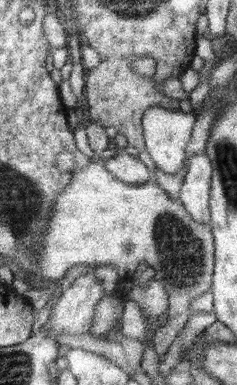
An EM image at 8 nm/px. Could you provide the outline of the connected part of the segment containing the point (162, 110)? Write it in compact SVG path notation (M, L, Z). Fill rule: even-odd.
M151 107L144 114L142 129L146 138L146 150L159 170L169 174L181 172L187 162L187 147L198 117L192 112L182 112L179 108Z

